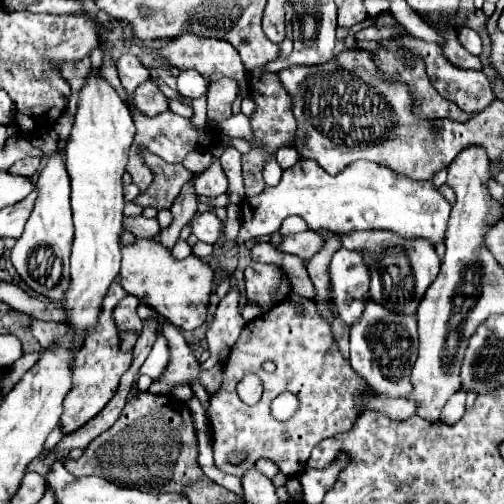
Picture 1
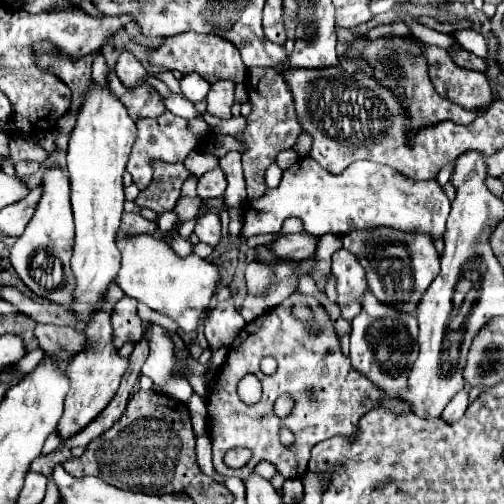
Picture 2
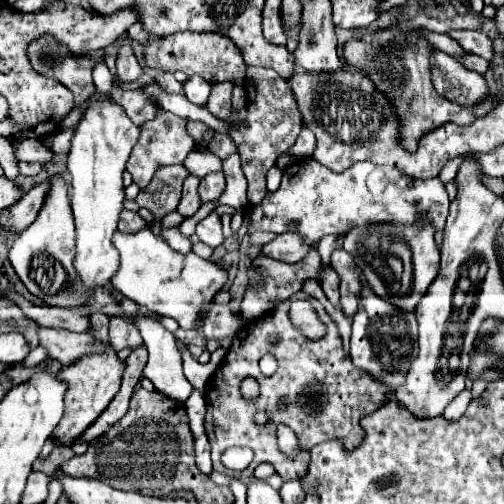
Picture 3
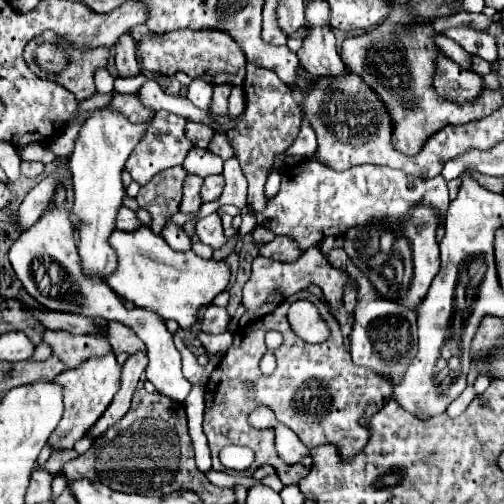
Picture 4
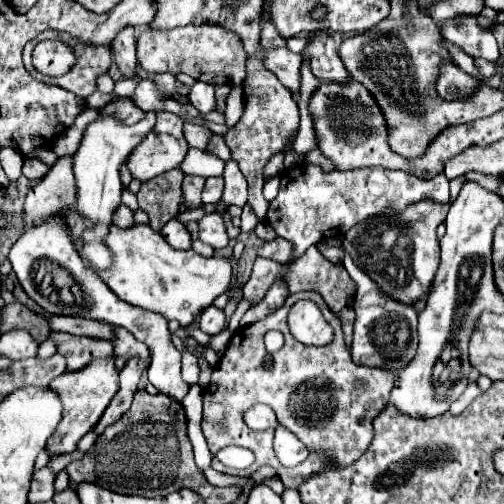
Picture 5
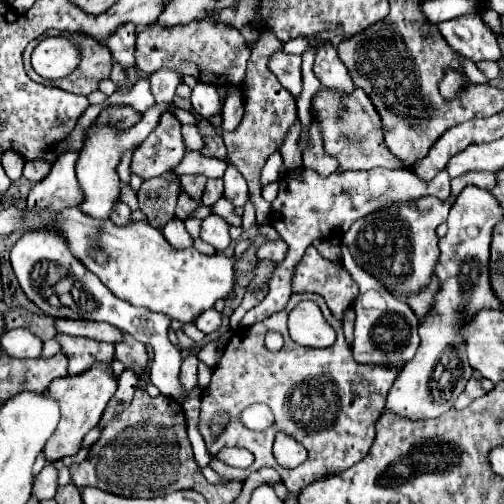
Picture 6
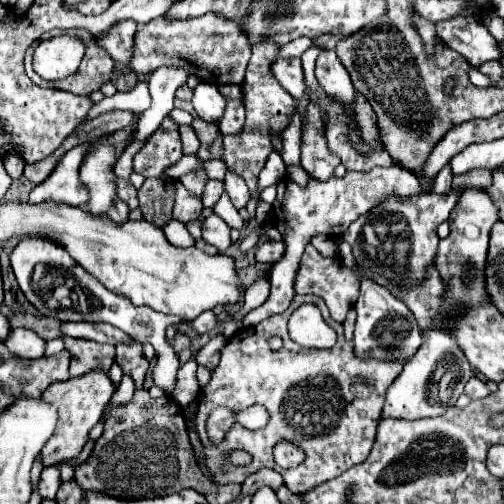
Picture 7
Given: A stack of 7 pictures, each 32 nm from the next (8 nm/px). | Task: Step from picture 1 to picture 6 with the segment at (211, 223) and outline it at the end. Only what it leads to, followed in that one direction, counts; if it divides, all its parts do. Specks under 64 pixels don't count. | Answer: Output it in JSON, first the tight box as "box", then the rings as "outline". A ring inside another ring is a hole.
{"box":[200,214,230,252],"outline":[[[210,214],[208,218],[202,220],[202,230],[200,230],[200,238],[208,244],[212,244],[218,252],[224,250],[230,244],[230,236],[228,236],[228,224],[224,218],[220,218],[218,214]]]}

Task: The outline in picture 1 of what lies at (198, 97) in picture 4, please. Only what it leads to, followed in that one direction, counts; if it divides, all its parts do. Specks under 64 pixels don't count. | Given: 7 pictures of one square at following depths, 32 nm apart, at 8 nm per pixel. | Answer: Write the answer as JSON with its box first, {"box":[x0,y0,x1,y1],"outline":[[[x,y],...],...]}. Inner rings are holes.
{"box":[176,70,206,98],"outline":[[[180,70],[176,76],[176,88],[188,98],[198,98],[206,92],[206,80],[192,70]]]}

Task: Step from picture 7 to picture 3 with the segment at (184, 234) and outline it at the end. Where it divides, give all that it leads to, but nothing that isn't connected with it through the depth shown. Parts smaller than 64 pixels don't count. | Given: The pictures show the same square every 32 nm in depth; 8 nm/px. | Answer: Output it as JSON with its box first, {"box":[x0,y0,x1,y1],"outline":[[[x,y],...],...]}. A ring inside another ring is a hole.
{"box":[162,228,192,254],"outline":[[[170,228],[170,230],[162,230],[162,236],[166,238],[166,242],[180,254],[188,254],[192,250],[192,244],[186,236],[180,234],[178,228]]]}

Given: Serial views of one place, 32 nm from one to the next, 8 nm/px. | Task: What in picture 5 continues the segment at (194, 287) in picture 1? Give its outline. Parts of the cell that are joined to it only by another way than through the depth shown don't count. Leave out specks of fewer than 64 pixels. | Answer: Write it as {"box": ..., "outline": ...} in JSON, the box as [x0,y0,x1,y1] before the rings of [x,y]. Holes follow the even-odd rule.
{"box":[100,224,232,328],"outline":[[[136,224],[128,230],[112,226],[106,244],[114,252],[112,268],[100,272],[108,288],[132,306],[158,312],[166,320],[178,320],[182,328],[190,326],[216,296],[230,288],[232,268],[226,258],[202,258],[192,248],[174,250],[160,232],[154,232],[146,224]]]}

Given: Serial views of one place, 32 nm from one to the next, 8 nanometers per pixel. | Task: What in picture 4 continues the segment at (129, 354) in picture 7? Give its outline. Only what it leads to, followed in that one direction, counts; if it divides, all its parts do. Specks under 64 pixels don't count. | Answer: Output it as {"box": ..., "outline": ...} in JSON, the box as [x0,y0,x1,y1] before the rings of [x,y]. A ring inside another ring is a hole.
{"box":[108,324,144,352],"outline":[[[108,324],[108,342],[112,344],[112,350],[118,352],[136,352],[136,350],[144,350],[144,342],[136,336],[136,332],[132,332],[130,328],[124,328],[124,324]]]}

